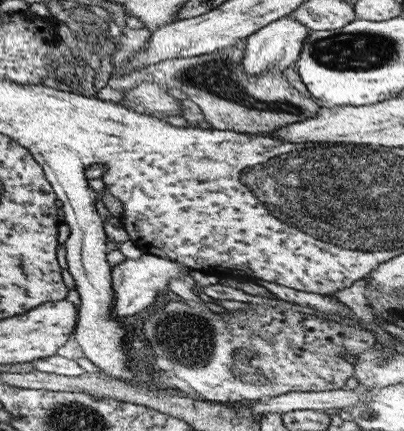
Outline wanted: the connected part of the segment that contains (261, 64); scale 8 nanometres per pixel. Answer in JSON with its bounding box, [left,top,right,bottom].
[241,16,308,77]

